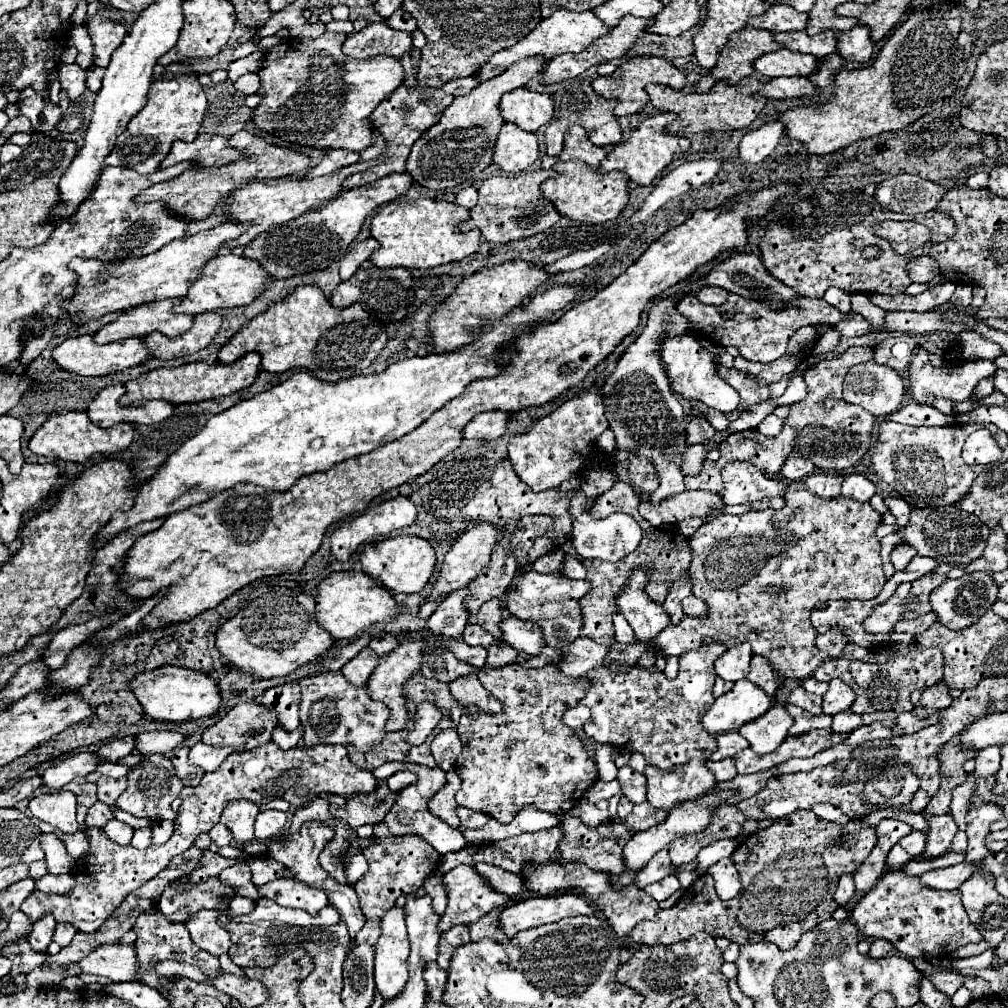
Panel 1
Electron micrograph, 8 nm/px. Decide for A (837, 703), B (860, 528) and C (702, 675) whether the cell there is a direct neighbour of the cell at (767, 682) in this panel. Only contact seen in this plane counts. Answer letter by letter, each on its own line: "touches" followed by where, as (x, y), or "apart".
A: apart
B: touches (767, 661)
C: apart

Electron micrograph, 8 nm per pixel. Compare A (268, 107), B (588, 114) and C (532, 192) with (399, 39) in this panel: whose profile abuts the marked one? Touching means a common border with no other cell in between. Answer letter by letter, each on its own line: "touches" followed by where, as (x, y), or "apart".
A: touches (364, 58)
B: apart
C: apart

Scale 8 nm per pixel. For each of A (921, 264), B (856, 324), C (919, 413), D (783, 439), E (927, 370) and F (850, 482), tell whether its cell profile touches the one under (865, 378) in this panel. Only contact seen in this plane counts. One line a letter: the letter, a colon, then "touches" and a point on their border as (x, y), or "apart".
A: apart
B: apart
C: touches (893, 412)
D: touches (853, 403)
E: touches (906, 384)
F: apart

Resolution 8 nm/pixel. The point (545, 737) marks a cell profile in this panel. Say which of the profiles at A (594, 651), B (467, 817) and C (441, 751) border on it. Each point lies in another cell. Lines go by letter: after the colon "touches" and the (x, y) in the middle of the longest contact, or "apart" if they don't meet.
A: touches (568, 674)
B: touches (475, 810)
C: touches (461, 749)

